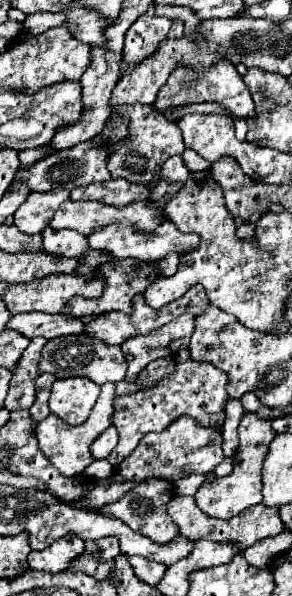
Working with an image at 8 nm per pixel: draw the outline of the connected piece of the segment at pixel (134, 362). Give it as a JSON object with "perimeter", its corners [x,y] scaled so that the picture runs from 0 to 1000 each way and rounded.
{"perimeter":[[[637,525],[610,530],[603,537],[575,540],[562,550],[541,550],[534,557],[514,557],[500,564],[438,567],[418,577],[418,591],[438,607],[428,638],[466,638],[466,631],[521,604],[541,604],[555,597],[596,597],[603,584],[616,584],[616,577],[644,577],[664,554],[668,530]]]}

